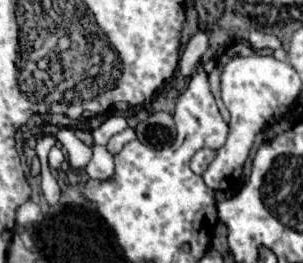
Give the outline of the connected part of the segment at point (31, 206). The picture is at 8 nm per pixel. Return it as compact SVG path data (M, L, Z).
M27 200L25 204L21 204L21 206L17 208L17 224L29 226L29 224L33 224L35 220L39 220L39 206L37 206L35 202Z

